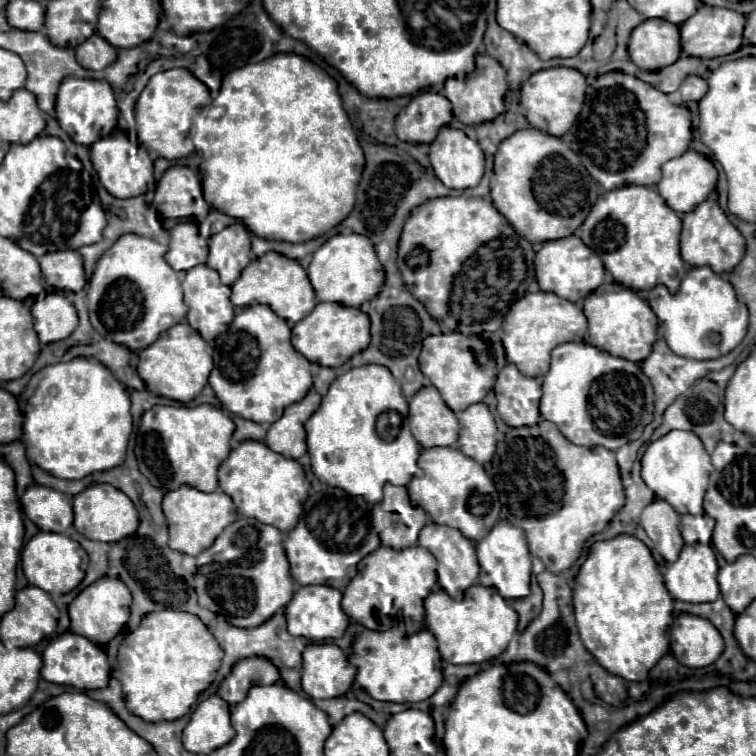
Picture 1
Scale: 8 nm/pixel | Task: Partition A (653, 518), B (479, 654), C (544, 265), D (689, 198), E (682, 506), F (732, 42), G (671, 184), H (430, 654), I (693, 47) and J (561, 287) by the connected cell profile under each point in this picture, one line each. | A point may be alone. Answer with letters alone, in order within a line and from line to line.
A
B
C J
D G
E
F I
H

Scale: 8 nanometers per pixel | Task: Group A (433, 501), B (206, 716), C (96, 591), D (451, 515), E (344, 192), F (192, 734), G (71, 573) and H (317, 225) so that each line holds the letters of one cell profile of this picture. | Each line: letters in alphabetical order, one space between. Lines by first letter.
A D
B F
C
E H
G

